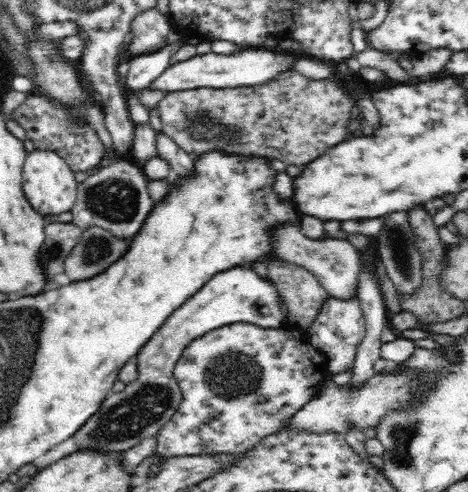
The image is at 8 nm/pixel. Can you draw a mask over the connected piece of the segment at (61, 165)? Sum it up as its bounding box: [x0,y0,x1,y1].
[22,149,78,218]

